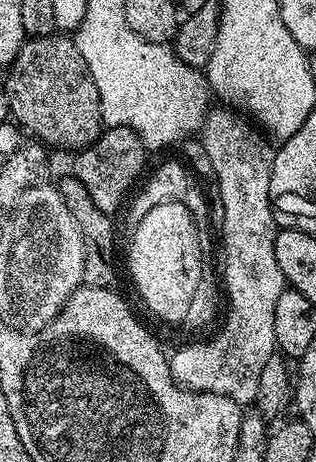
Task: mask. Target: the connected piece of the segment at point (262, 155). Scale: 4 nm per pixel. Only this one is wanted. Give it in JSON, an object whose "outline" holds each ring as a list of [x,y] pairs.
{"outline":[[[227,107],[212,108],[203,119],[201,140],[215,172],[214,180],[219,181],[219,201],[223,204],[223,281],[227,284],[227,297],[231,300],[231,310],[223,330],[212,341],[199,341],[196,345],[183,345],[175,354],[170,354],[171,377],[177,385],[201,393],[216,393],[233,399],[240,407],[254,402],[257,387],[261,383],[261,371],[265,362],[276,356],[273,335],[273,311],[277,299],[281,299],[285,288],[283,272],[275,254],[275,234],[277,214],[271,208],[271,172],[275,162],[272,142],[258,128],[250,129],[248,118]]]}

